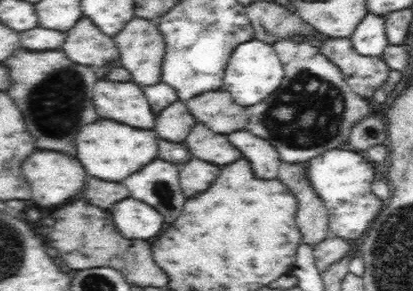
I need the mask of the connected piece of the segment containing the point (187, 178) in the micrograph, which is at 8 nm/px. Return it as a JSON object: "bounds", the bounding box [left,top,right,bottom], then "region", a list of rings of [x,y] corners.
{"bounds":[179,158,221,198],"region":[[[195,158],[189,160],[187,164],[179,166],[183,194],[187,198],[191,198],[199,192],[205,192],[215,182],[219,172],[221,172],[219,166],[213,166],[213,164],[207,164],[203,160],[195,160]]]}

